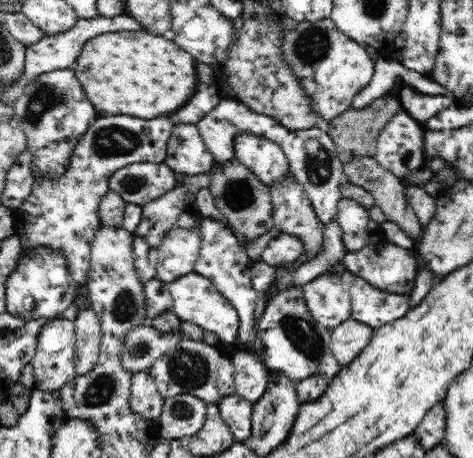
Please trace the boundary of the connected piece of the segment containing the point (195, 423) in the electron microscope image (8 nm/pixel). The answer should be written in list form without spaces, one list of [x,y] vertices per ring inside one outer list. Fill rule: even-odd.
[[[188,393],[165,398],[156,422],[160,438],[172,440],[196,434],[206,420],[207,405],[206,401]]]

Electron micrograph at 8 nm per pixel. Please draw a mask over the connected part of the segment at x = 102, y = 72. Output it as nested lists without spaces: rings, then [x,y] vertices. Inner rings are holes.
[[[148,31],[100,34],[84,42],[76,58],[76,77],[94,107],[110,114],[130,114],[136,118],[156,118],[182,108],[196,92],[194,57],[172,41],[172,36]]]

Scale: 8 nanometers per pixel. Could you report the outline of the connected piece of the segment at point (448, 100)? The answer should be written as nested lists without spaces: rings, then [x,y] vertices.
[[[406,85],[397,94],[400,104],[414,119],[423,124],[436,116],[441,110],[450,108],[455,98],[442,95],[427,95]]]

